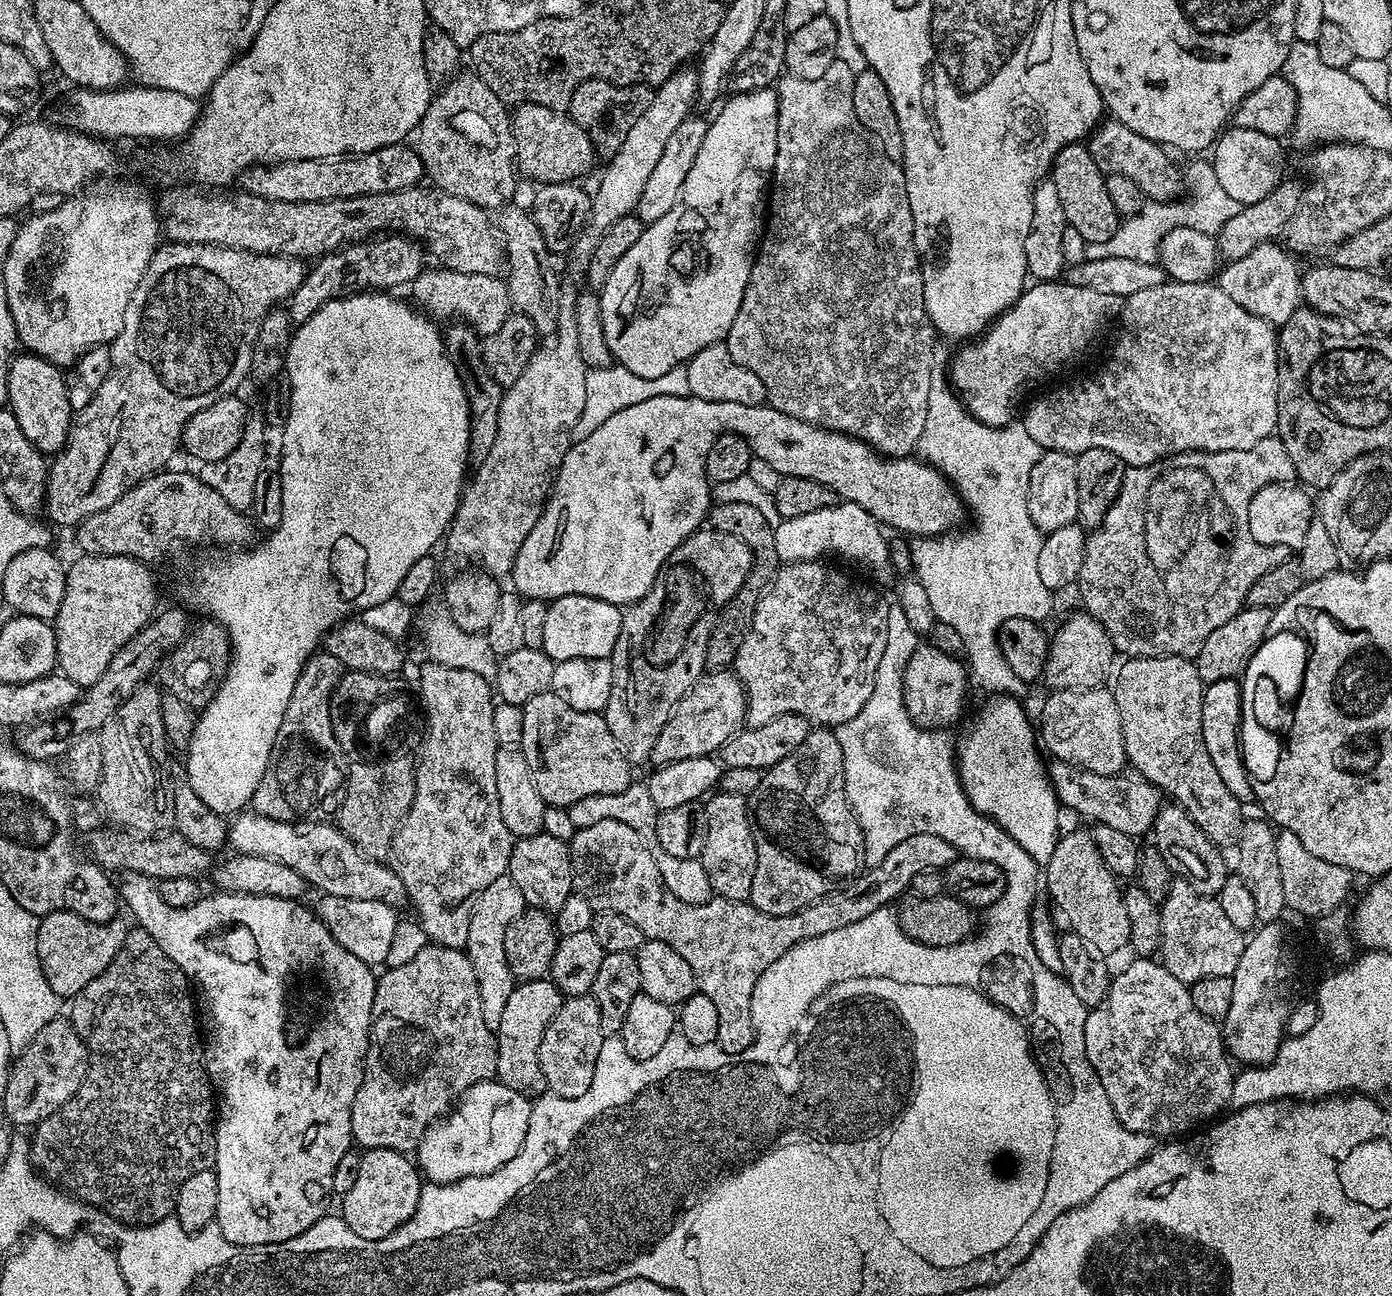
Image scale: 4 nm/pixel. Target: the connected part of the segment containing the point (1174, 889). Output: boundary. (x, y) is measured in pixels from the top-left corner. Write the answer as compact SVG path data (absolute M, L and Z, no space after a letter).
M1173 879L1168 896L1160 904L1160 917L1162 938L1158 960L1174 978L1191 986L1202 978L1232 977L1244 953L1246 936L1226 919L1219 899L1198 894L1194 886Z

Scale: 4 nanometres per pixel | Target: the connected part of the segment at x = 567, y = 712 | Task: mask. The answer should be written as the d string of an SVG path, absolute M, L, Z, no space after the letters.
M550 690L534 694L522 705L522 742L518 747L530 766L538 794L553 808L569 808L590 794L618 794L634 783L633 765L610 734L603 715L574 710Z

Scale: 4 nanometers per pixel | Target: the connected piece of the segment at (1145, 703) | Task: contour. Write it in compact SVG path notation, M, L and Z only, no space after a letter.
M1137 656L1135 658L1128 658L1123 661L1114 672L1114 684L1116 685L1111 689L1114 694L1114 698L1118 702L1118 718L1122 718L1122 738L1124 739L1124 745L1126 746L1126 754L1128 755L1127 763L1132 764L1137 768L1139 775L1143 779L1147 780L1154 787L1159 788L1164 794L1171 797L1175 803L1180 807L1185 808L1190 814L1190 818L1194 818L1194 822L1198 827L1209 836L1216 847L1221 850L1228 850L1228 847L1235 845L1240 838L1240 832L1244 829L1244 822L1246 819L1245 809L1240 804L1238 798L1234 798L1234 795L1230 794L1229 789L1225 783L1221 781L1221 777L1217 773L1217 769L1213 765L1213 759L1210 758L1209 751L1206 750L1206 744L1202 738L1202 700L1205 690L1205 685L1202 682L1202 678L1198 678L1198 670L1195 663L1191 659L1182 656Z

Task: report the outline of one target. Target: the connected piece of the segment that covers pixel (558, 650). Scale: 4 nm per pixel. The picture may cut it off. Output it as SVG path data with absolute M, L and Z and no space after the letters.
M564 595L548 604L542 649L557 662L570 658L609 659L621 633L622 616L623 611L617 604L588 595Z

